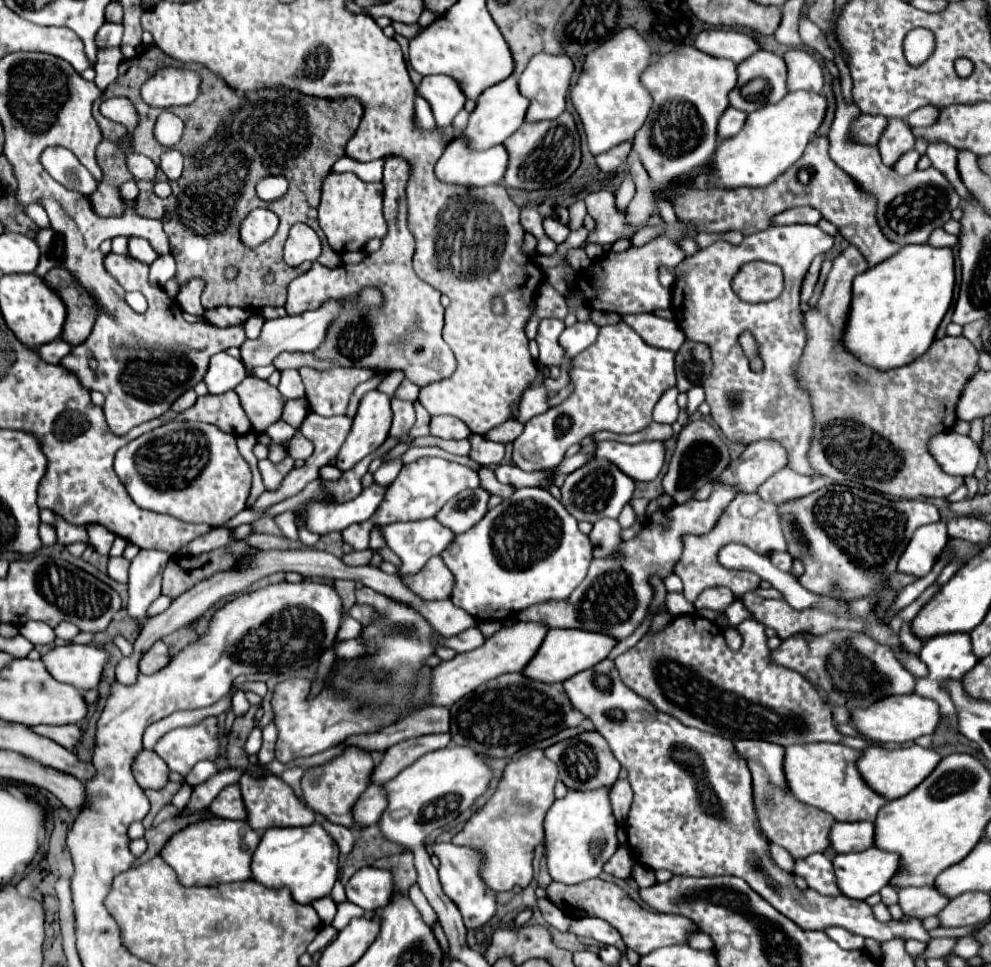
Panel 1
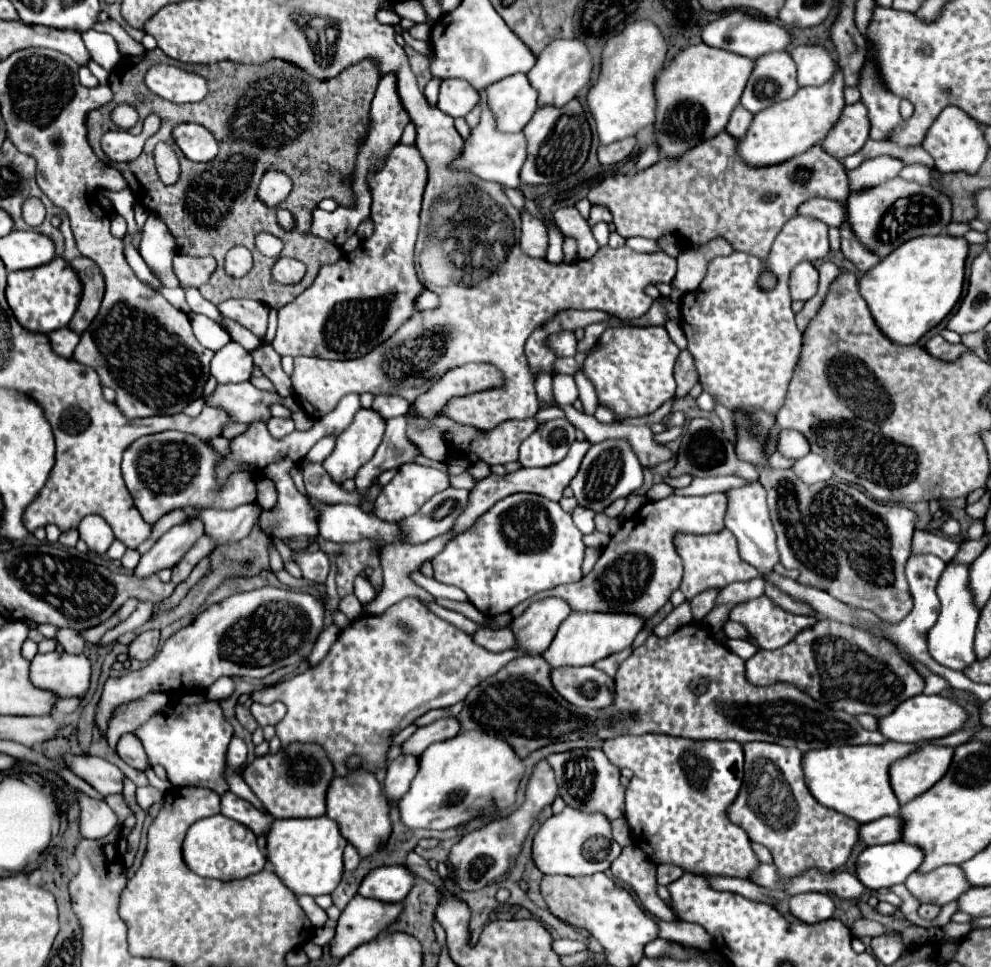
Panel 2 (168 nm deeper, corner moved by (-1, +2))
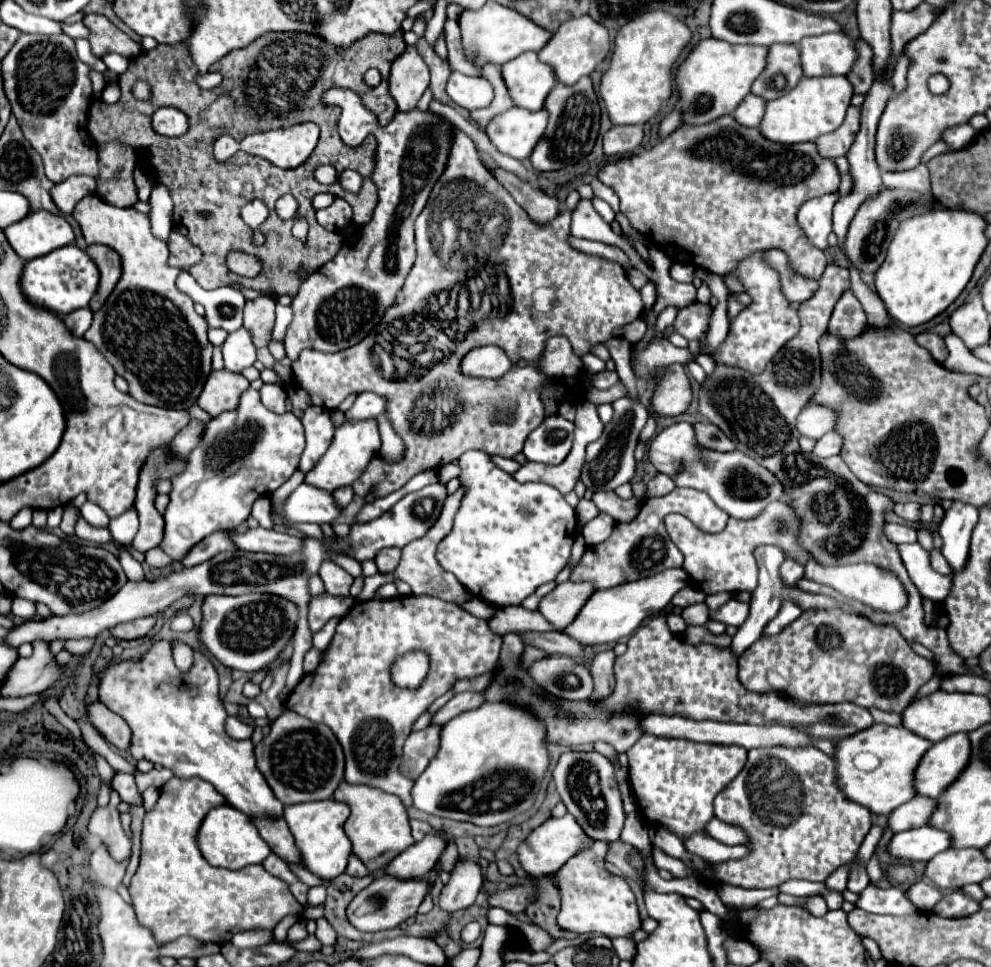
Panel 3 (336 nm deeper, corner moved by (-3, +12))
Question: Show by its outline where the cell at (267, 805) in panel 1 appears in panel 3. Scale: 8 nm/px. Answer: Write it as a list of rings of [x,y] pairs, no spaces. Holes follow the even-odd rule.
[[[285,710],[271,722],[273,730],[255,746],[257,768],[265,776],[275,796],[285,804],[301,804],[311,800],[327,800],[343,780],[343,750],[335,734],[325,724],[313,724],[311,720]]]

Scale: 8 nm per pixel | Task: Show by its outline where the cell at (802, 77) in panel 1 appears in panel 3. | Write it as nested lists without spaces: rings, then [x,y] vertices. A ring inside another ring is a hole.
[[[845,32],[807,36],[799,42],[805,76],[847,76],[857,60],[855,42]]]

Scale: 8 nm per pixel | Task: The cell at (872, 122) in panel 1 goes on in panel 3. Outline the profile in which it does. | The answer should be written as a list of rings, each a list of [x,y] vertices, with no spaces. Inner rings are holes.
[[[849,106],[847,110],[847,116],[845,116],[845,122],[831,134],[823,134],[821,138],[815,140],[817,144],[817,152],[823,156],[823,158],[829,158],[829,160],[835,160],[839,156],[845,156],[847,150],[851,148],[853,140],[855,140],[855,134],[859,130],[859,108],[855,106]]]

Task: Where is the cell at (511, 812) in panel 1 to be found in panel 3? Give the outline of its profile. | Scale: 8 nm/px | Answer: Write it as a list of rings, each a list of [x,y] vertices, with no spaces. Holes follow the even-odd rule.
[[[459,860],[455,870],[451,872],[449,884],[443,888],[439,896],[439,906],[445,912],[457,912],[471,906],[479,894],[481,882],[483,882],[481,866]]]

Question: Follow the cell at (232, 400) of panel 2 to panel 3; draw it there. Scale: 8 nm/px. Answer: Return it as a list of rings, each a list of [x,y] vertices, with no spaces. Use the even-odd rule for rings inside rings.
[[[213,370],[203,386],[201,396],[197,398],[197,406],[217,416],[225,410],[233,410],[239,404],[239,396],[249,388],[245,376],[229,372],[229,370]]]

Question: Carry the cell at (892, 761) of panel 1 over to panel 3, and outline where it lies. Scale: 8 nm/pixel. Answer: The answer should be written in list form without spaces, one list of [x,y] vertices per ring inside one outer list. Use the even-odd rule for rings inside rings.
[[[953,734],[937,744],[923,756],[917,766],[917,794],[939,798],[965,770],[971,758],[971,742],[967,734]]]

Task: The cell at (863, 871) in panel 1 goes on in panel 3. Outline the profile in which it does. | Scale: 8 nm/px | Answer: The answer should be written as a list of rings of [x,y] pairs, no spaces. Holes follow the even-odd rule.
[[[921,826],[913,830],[905,830],[893,836],[889,844],[889,852],[899,862],[917,862],[931,860],[935,854],[947,850],[951,846],[951,836],[933,826]]]

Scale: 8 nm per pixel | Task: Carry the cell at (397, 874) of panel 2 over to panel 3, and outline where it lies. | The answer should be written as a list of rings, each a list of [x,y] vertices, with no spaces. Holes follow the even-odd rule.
[[[427,834],[421,842],[415,842],[405,852],[401,852],[387,866],[387,874],[395,874],[397,878],[419,878],[437,864],[445,846],[445,834]]]

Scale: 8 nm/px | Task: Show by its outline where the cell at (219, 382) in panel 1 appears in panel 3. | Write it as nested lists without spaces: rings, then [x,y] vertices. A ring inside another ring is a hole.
[[[245,328],[231,332],[221,348],[225,358],[225,368],[231,372],[241,372],[243,368],[253,366],[255,362],[255,346],[251,334]]]

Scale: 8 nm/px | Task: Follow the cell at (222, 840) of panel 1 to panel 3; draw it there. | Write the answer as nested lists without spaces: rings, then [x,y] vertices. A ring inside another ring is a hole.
[[[227,804],[213,808],[205,816],[197,840],[199,840],[199,848],[205,860],[211,866],[221,866],[221,868],[245,868],[251,864],[261,864],[271,854],[267,842],[259,836],[251,818]]]

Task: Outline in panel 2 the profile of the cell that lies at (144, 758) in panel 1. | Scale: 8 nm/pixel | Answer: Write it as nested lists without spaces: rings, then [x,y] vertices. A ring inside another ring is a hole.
[[[123,734],[119,744],[117,744],[117,754],[123,762],[127,762],[129,766],[133,766],[135,770],[149,770],[151,764],[147,760],[147,754],[143,752],[143,744],[135,734]]]

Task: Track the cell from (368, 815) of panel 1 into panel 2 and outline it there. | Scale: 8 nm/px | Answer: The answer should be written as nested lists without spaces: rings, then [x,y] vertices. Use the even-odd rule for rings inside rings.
[[[399,756],[387,766],[387,776],[383,782],[383,796],[387,802],[399,800],[407,790],[411,780],[417,774],[417,758],[415,756]]]

